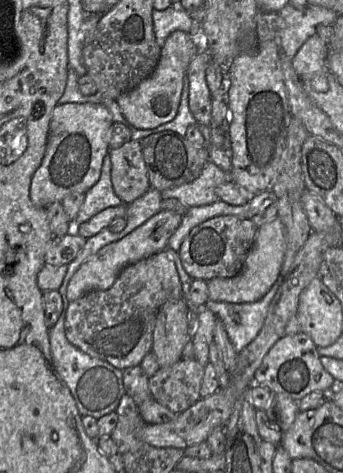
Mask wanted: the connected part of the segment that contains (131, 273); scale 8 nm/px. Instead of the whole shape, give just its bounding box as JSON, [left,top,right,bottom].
[65,250,184,370]

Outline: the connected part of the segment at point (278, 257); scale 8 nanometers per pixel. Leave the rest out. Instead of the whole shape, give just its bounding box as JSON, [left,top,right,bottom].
[207,217,286,303]

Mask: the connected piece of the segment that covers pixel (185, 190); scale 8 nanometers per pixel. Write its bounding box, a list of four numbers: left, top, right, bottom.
[161,160,233,207]

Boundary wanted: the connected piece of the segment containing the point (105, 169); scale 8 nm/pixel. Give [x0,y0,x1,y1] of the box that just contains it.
[73,154,121,224]

